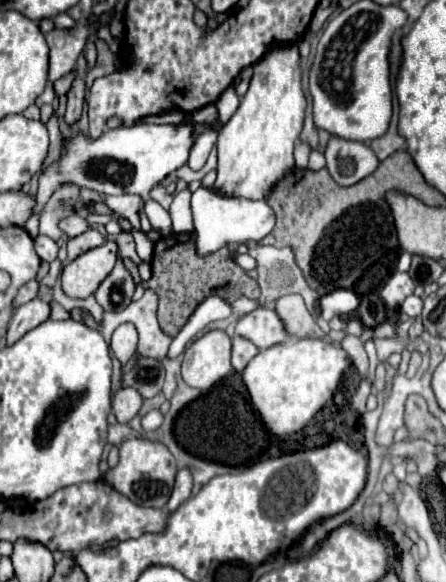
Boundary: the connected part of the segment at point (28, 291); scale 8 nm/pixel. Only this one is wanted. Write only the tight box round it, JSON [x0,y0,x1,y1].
[16,280,38,308]

